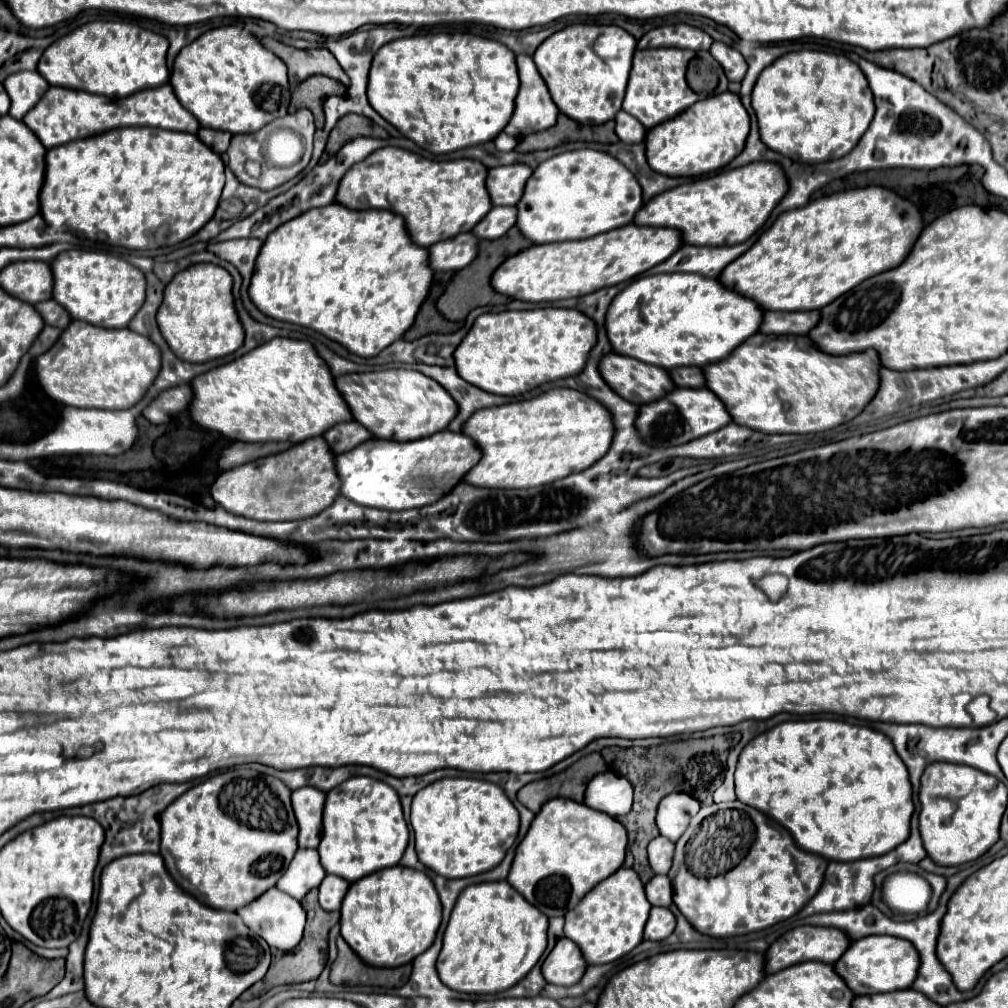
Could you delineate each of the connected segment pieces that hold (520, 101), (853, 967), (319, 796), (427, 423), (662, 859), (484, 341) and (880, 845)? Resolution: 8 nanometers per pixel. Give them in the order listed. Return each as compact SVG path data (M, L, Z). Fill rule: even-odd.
M516 56L516 64L520 76L520 90L514 102L512 120L508 122L504 132L512 138L524 138L528 134L554 126L558 106L552 102L532 56Z
M866 936L850 942L848 950L840 956L838 962L834 962L834 970L850 986L850 990L860 996L910 988L916 978L918 962L918 952L910 942L894 936Z
M304 786L292 792L292 808L300 826L298 846L300 848L318 848L322 836L322 808L326 794L322 790L312 790Z
M380 370L364 374L338 376L336 388L348 404L354 420L374 438L384 440L418 440L444 430L456 416L456 402L432 378L416 370Z
M658 836L648 844L648 860L654 874L668 874L672 866L672 854L674 854L674 844L664 836Z
M536 308L536 310L508 310L508 312L500 312L500 314L482 314L476 318L472 330L466 334L466 338L460 342L460 346L456 348L454 352L454 362L456 362L456 372L460 374L462 380L466 380L468 384L484 390L484 392L490 392L490 394L498 394L498 396L518 396L526 390L532 390L544 382L552 382L552 380L560 380L560 378L568 378L568 376L574 376L578 374L584 364L586 364L586 358L588 358L588 352L590 348L596 344L596 324L584 316L582 312L574 310L574 308Z
M794 720L794 722L782 722L778 726L774 726L772 730L756 736L740 754L738 758L738 766L736 766L736 798L748 806L754 806L756 810L762 810L766 816L774 818L778 824L782 824L792 838L796 840L796 844L802 850L808 850L812 854L824 856L826 860L840 860L840 862L848 862L848 860L856 860L856 858L872 858L872 856L880 856L886 854L890 850L894 850L898 844L902 844L908 834L910 834L910 816L914 812L914 804L912 804L912 786L908 784L908 770L904 766L904 762L900 760L900 756L896 754L892 742L888 736L880 734L878 730L872 730L868 726L856 726L844 720Z

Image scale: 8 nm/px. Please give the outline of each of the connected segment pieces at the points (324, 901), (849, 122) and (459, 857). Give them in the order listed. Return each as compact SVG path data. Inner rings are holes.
M328 874L320 884L320 906L324 910L340 910L348 886L350 886L348 880Z
M800 50L800 52L788 52L780 56L772 66L768 66L754 90L752 90L752 108L758 118L760 138L762 142L782 156L802 162L802 164L818 164L828 160L838 160L852 152L852 148L858 144L862 134L872 122L874 116L874 102L872 92L868 88L868 80L862 74L862 70L848 60L846 56L830 54L830 52L818 52L818 50Z
M442 778L420 790L412 800L410 822L416 836L418 860L444 878L466 878L492 870L496 864L502 862L506 850L514 844L520 826L518 810L508 800L504 790L500 790L500 786L492 782L474 778Z

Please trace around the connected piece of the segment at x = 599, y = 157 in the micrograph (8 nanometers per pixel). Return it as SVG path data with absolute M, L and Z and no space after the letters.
M590 148L572 150L536 166L516 204L516 228L532 244L582 240L630 224L640 206L640 184L622 162Z

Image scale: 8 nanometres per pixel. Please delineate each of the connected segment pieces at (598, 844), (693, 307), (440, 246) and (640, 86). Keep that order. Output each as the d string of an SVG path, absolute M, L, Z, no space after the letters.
M568 798L548 800L516 848L508 882L542 914L564 916L586 892L622 866L626 842L626 828L612 816Z
M656 274L642 276L628 284L608 306L606 312L606 334L612 344L612 350L636 358L646 364L660 368L678 368L678 366L708 366L712 362L724 360L738 344L752 336L756 326L760 326L762 310L754 300L748 300L728 288L718 280L700 278L698 274Z
M464 232L464 234L452 236L452 238L436 242L428 248L430 268L434 272L460 270L476 258L476 252L478 252L478 240L474 234Z
M652 48L652 50L636 50L630 70L630 80L624 96L622 110L640 120L648 130L674 118L684 112L688 106L696 104L704 98L704 94L696 94L686 82L688 62L696 56L692 50L680 48Z

